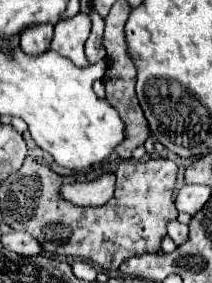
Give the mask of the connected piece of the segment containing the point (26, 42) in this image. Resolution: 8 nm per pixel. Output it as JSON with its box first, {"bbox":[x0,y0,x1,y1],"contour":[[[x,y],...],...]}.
{"bbox":[20,24,54,56],"contour":[[[42,24],[42,26],[28,28],[28,36],[20,36],[20,48],[28,56],[44,54],[50,48],[50,42],[52,42],[52,30],[54,30],[52,24]]]}

